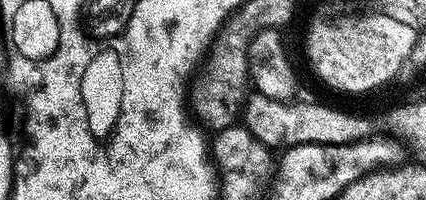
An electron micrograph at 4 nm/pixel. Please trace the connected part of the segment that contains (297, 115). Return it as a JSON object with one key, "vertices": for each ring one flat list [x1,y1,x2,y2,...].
{"vertices":[[260,94,250,95,243,109,244,127,249,128,259,142,274,150,295,144,353,144,372,133,369,132,372,122,353,112,344,112,329,104,296,104,271,100]]}

